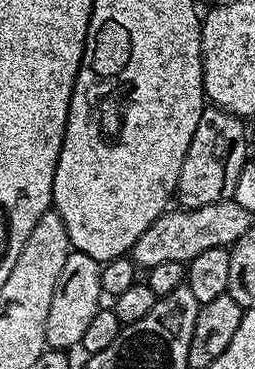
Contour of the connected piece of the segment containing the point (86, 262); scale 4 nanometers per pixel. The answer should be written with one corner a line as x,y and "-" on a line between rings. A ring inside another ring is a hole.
71,251
65,258
65,266
61,266
53,302
49,302
49,318
45,322
46,347
51,350
71,350
73,346
79,346
89,322
101,309
99,296
103,295
100,261
89,258
89,254
84,252

